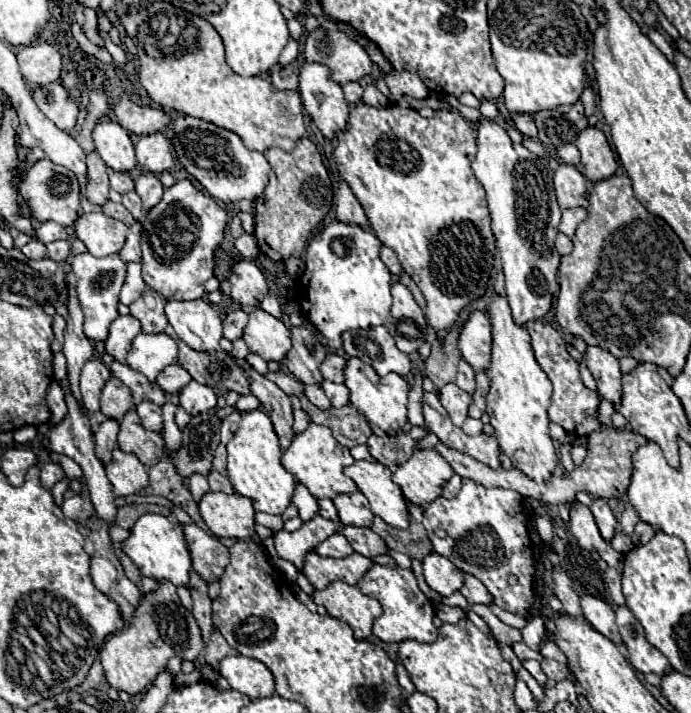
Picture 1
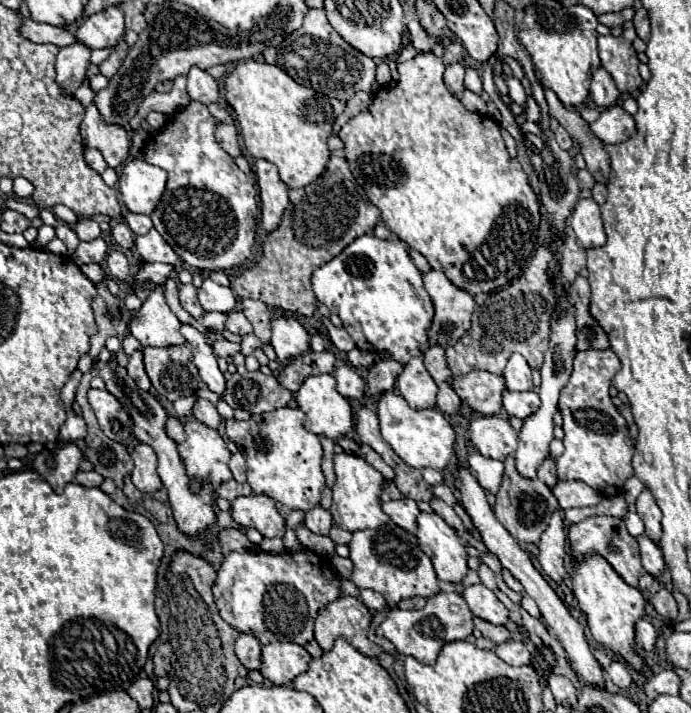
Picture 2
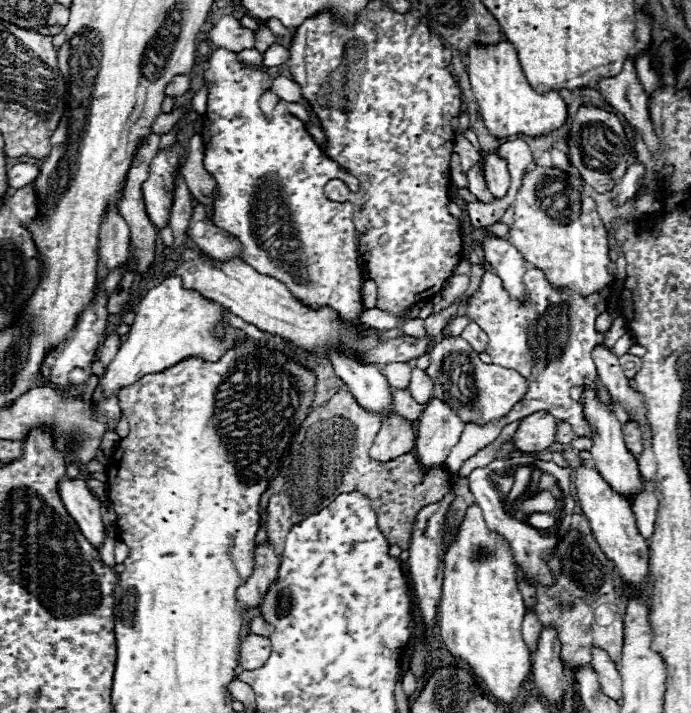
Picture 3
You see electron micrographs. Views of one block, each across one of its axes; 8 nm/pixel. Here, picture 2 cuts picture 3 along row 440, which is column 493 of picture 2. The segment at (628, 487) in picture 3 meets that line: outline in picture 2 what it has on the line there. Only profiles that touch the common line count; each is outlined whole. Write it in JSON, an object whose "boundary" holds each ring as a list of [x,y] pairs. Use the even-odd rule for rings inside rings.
{"boundary":[[[476,584],[476,586],[464,588],[462,596],[468,602],[468,606],[470,606],[474,616],[478,616],[478,618],[482,618],[486,622],[492,622],[496,626],[504,626],[508,622],[506,606],[484,584]]]}

